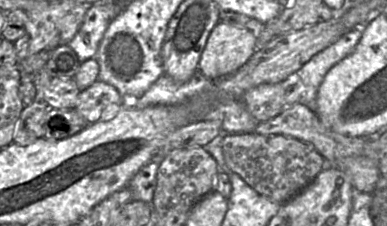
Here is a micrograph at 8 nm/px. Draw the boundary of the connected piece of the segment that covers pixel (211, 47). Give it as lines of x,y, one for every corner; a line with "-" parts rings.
219,22
207,39
198,71
209,80
219,80
238,70
255,50
256,36
249,30

